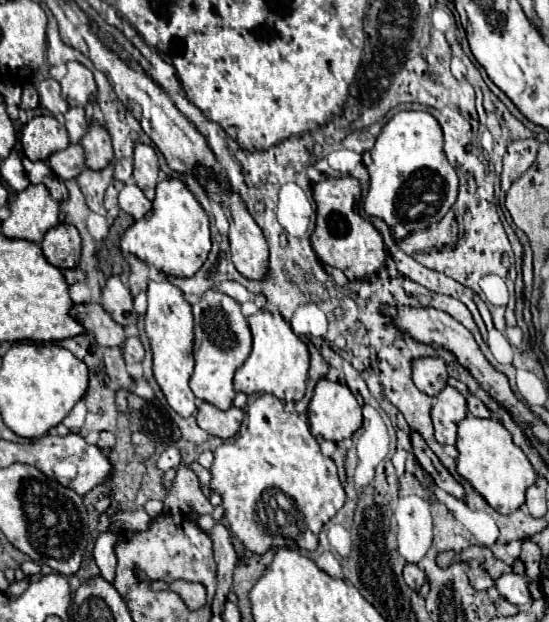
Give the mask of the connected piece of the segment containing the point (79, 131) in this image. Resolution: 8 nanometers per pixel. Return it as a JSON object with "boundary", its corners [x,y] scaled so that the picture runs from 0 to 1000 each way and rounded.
{"boundary":[[[128,172],[117,182],[117,191],[120,191],[120,207],[124,207],[124,217],[128,217],[128,230],[146,230],[146,223],[157,217],[157,211],[164,204],[157,188],[153,188],[153,175],[149,172]]]}

